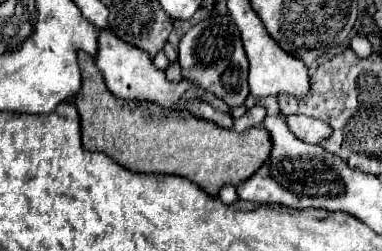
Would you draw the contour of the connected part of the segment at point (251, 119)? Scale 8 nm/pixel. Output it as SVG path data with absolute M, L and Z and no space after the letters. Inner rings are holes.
M253 106L253 108L249 108L241 118L237 118L237 120L235 120L233 130L243 132L243 130L247 130L247 128L261 126L263 118L265 118L265 108L263 108L263 106Z

